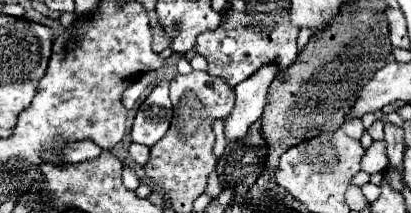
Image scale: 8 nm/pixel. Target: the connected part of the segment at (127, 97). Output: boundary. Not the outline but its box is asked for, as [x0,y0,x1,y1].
[121,71,156,109]

